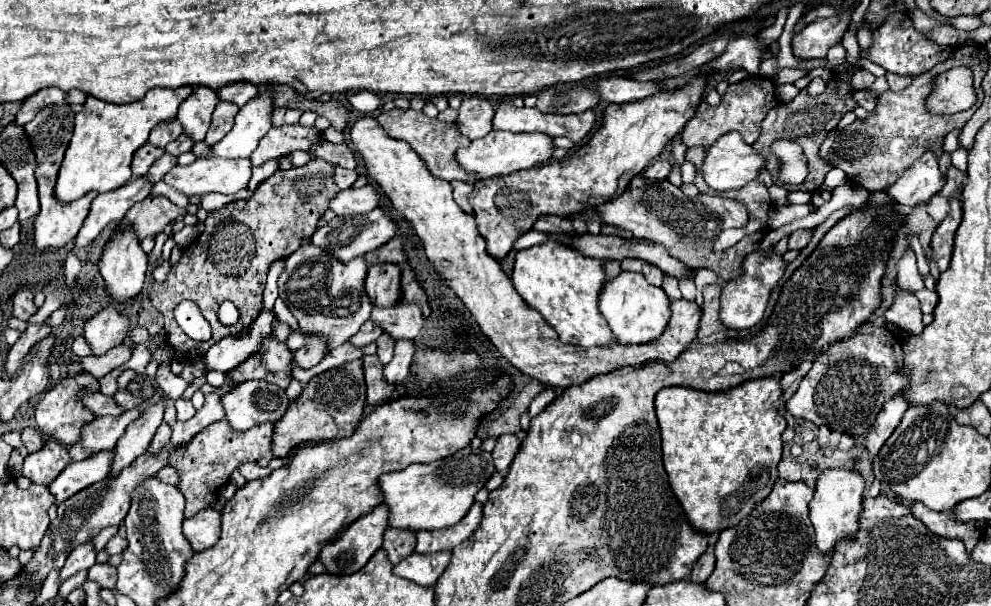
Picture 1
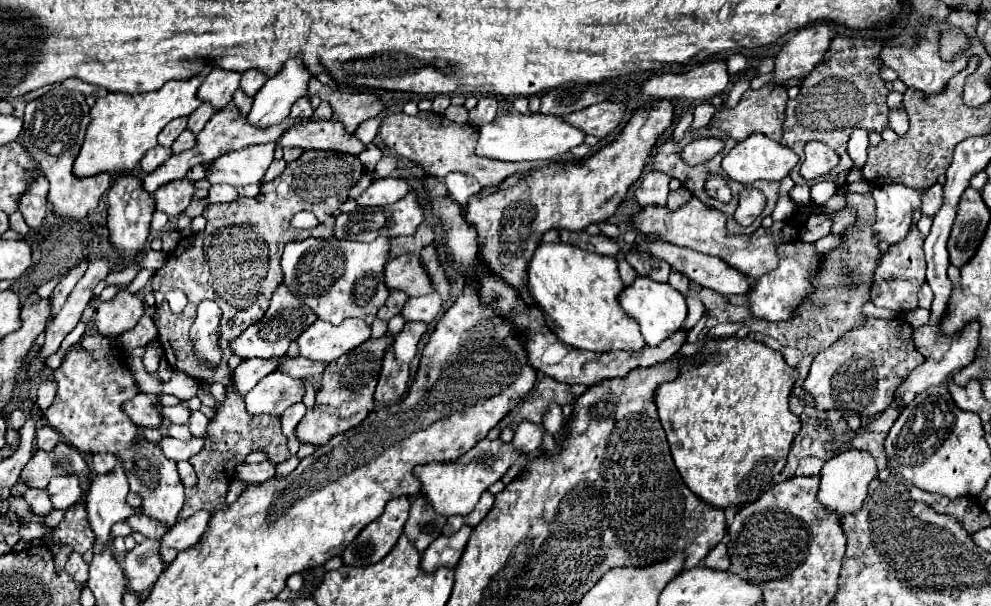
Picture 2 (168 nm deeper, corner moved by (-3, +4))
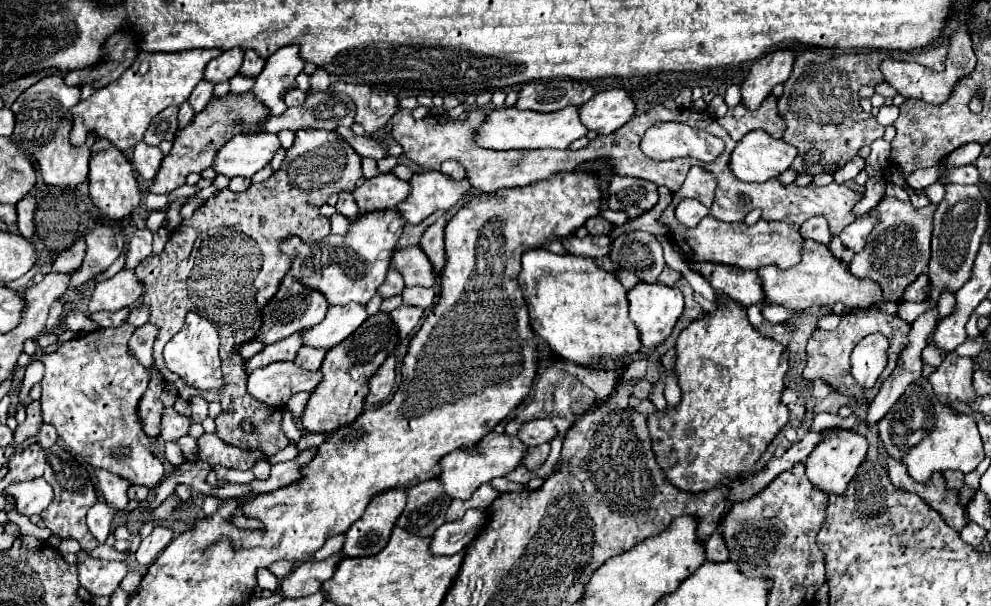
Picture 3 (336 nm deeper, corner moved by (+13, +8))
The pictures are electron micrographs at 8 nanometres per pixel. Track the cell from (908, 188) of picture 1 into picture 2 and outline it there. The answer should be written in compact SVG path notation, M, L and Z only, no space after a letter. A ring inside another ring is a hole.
M884 184L884 186L876 186L874 188L874 200L876 200L876 224L874 230L878 232L880 240L888 242L888 244L898 244L902 242L908 232L910 232L910 224L912 224L912 214L914 210L920 210L922 206L922 194L926 192L926 188L922 190L914 190L908 188L904 184Z

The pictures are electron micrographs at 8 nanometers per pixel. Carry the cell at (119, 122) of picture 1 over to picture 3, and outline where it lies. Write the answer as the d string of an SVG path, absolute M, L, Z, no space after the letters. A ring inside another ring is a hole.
M186 50L186 52L140 52L140 58L112 84L94 90L86 100L80 100L72 112L74 112L74 128L70 134L70 140L80 146L84 144L86 136L94 132L98 138L110 140L118 150L134 148L150 120L162 112L168 106L180 106L188 100L194 86L204 78L206 64L220 56L224 50ZM142 60L150 62L150 70L146 74L138 72L138 66Z

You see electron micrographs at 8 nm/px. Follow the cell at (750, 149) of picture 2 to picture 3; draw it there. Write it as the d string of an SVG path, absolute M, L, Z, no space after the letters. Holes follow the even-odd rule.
M752 130L734 148L730 166L742 182L766 182L788 170L796 156L798 150L784 140L776 140L764 130Z

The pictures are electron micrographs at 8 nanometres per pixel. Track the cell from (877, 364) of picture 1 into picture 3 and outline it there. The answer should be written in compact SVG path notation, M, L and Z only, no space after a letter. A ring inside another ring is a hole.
M852 310L850 314L846 314L842 318L842 322L838 324L836 330L832 330L832 332L826 332L822 328L814 330L814 334L810 336L808 346L806 346L808 362L806 362L806 368L804 368L804 378L814 380L816 376L820 376L828 384L832 384L836 390L848 394L858 404L864 404L864 402L872 400L878 394L880 384L876 384L874 388L862 388L862 386L858 386L858 382L854 382L854 376L850 374L850 354L852 354L856 342L860 342L870 332L880 332L880 334L888 336L888 340L892 342L892 350L890 350L890 362L888 362L888 366L886 366L886 370L882 374L882 380L886 380L892 374L892 370L896 368L900 352L908 346L908 332L910 332L910 328L912 326L908 322L904 322L898 316L890 316L886 312L878 312L878 310Z

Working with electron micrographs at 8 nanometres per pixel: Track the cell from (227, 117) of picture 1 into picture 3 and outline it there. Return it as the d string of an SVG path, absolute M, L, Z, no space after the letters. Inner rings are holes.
M236 74L234 78L230 78L230 92L232 94L242 94L248 88L252 88L256 82L254 76L244 76L244 74Z

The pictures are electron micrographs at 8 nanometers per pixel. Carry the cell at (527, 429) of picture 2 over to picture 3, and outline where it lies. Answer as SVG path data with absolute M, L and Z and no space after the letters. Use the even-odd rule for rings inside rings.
M540 418L540 420L532 420L526 422L522 426L522 430L518 432L518 438L526 444L526 446L538 446L544 442L550 442L558 436L558 430L554 428L550 418Z

